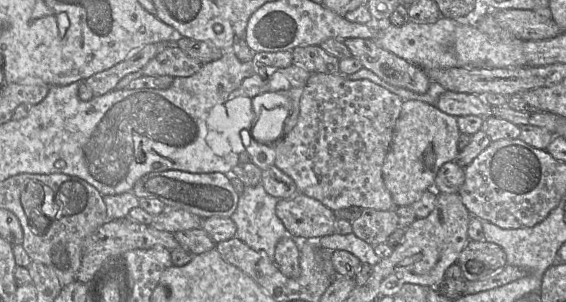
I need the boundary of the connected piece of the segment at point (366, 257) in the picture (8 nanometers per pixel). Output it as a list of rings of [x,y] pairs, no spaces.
[[[353,233],[348,235],[332,234],[317,240],[321,248],[330,251],[344,250],[356,256],[363,265],[375,266],[380,258],[374,252],[373,246],[359,239]]]

